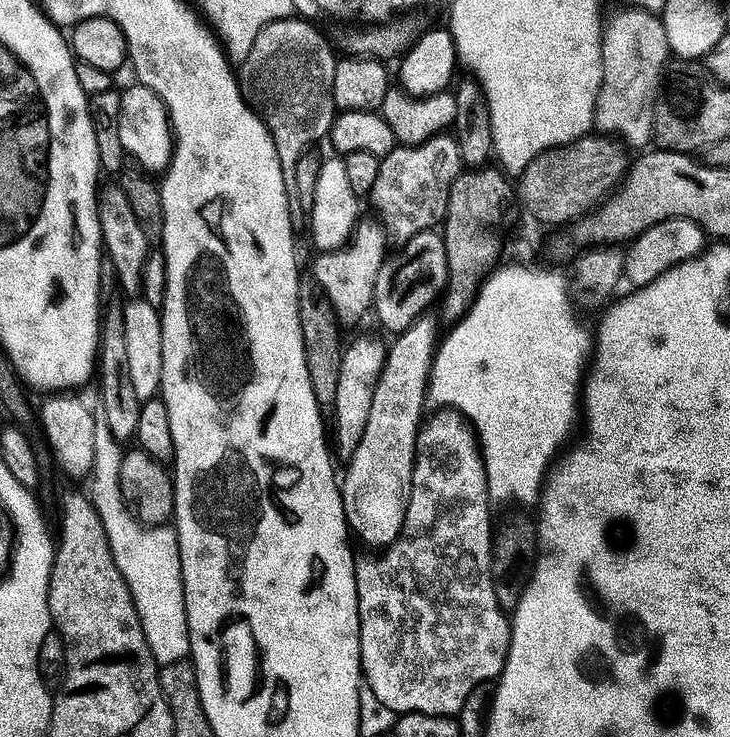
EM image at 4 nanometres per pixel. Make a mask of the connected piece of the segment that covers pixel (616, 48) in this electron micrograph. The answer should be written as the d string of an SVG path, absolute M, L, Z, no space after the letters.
M629 8L629 12L618 13L609 24L607 21L604 28L604 81L596 103L594 128L597 133L623 142L629 149L644 150L653 143L656 133L656 102L666 75L670 51L661 17L643 8Z

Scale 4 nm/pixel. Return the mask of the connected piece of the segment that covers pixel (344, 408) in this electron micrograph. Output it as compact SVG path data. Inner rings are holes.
M364 336L352 344L348 344L342 360L342 373L338 382L338 398L332 409L336 415L336 440L334 436L334 450L341 461L352 459L361 444L362 434L365 433L366 423L369 422L370 406L376 393L377 383L384 372L387 360L387 345L382 341Z

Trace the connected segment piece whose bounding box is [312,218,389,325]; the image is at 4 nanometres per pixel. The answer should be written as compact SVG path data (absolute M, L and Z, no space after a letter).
M361 219L348 247L339 252L317 255L317 260L312 264L315 287L324 293L324 297L332 304L333 311L345 325L356 324L367 312L369 315L373 311L378 274L389 255L386 248L388 236L384 226L375 219L372 220Z

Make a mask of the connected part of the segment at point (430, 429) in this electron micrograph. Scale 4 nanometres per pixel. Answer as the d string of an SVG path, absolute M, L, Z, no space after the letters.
M455 410L437 411L432 421L429 419L420 431L416 442L416 469L412 475L412 497L408 503L408 513L404 529L392 547L383 553L381 560L368 560L356 569L358 582L358 598L360 599L360 653L362 654L363 679L378 699L390 710L398 714L417 712L423 716L459 717L462 706L466 706L466 698L478 690L478 686L499 681L500 675L510 654L512 645L512 626L509 613L500 607L496 583L492 577L492 546L494 543L494 524L492 528L492 512L488 509L490 497L488 494L488 475L484 470L484 460L480 455L480 446L471 424Z

